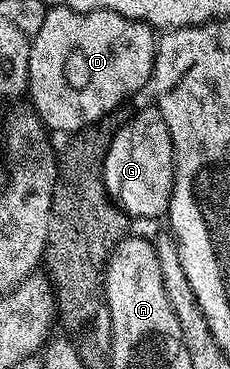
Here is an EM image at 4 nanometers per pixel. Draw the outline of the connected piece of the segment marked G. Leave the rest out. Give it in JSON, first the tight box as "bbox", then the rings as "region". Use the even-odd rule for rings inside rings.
{"bbox":[105,104,175,219],"region":[[[149,104],[146,110],[126,117],[113,138],[105,157],[105,187],[114,204],[125,211],[130,219],[161,218],[169,213],[169,201],[175,180],[175,152],[167,120]]]}

